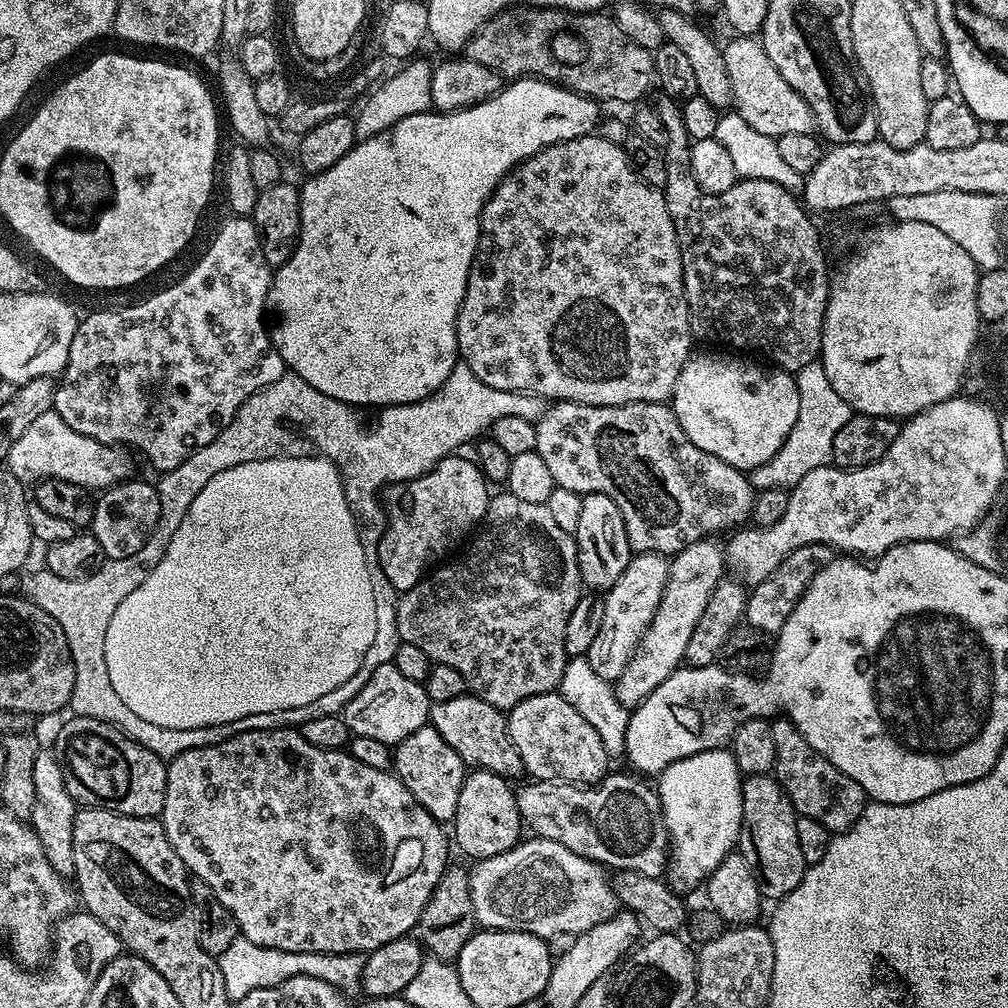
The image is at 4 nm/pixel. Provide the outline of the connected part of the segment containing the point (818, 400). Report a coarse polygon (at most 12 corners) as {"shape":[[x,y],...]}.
{"shape":[[823,361],[795,373],[798,419],[768,463],[791,488],[832,461],[854,414]]}

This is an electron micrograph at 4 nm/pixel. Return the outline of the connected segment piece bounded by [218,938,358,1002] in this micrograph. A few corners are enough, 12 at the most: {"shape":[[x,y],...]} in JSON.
{"shape":[[238,938],[218,958],[226,994],[295,976],[356,992],[352,956],[274,950]]}

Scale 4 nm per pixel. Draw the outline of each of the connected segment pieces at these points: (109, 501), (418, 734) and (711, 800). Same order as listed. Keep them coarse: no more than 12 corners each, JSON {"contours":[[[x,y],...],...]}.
{"contours":[[[130,478],[94,502],[90,533],[109,561],[145,545],[158,490]],[[435,725],[395,747],[416,802],[453,819],[466,767]],[[714,750],[671,762],[657,777],[679,849],[677,889],[717,868],[710,820],[720,800]]]}

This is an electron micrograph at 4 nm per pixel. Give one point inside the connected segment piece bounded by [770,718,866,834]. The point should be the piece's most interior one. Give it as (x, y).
(818, 790)

